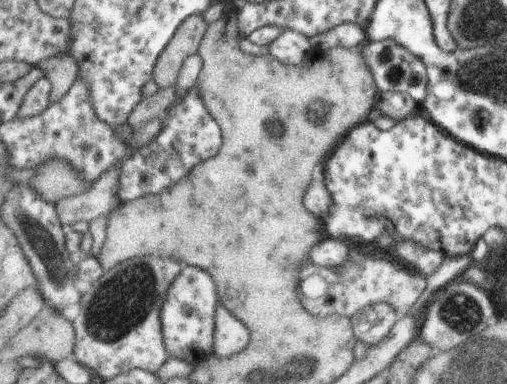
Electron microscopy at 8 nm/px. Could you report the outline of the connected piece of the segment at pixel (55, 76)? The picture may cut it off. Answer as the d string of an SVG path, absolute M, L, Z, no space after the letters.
M70 54L51 58L48 61L44 61L43 65L47 71L47 78L54 85L51 100L56 103L71 91L71 87L74 85L81 69L75 57Z

